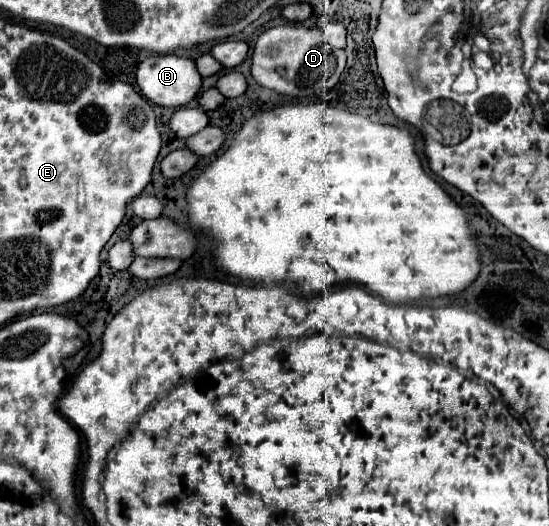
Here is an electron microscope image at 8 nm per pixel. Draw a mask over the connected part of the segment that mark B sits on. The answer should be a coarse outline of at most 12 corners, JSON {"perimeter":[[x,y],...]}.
{"perimeter":[[145,58],[137,68],[143,96],[185,106],[201,76],[191,58]]}

